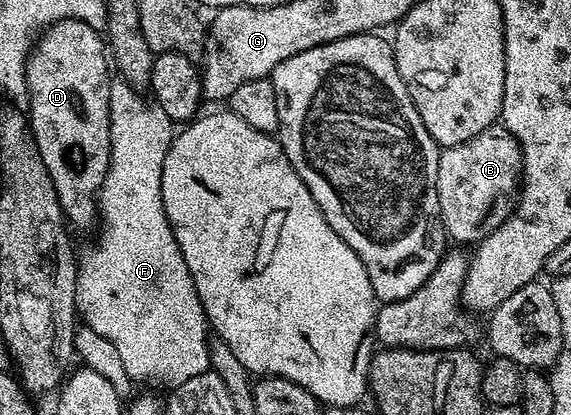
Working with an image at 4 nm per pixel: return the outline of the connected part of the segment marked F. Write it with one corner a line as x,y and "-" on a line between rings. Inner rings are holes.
120,77
114,78
109,84
111,153
107,177
99,192
101,236
85,256
80,256
75,305
80,322
95,329
99,337
107,337
107,341
115,345
123,361
123,369
127,369
130,379
138,384
148,379
158,379
161,383
169,383
170,388
175,388
183,381
210,370
211,328
199,301
195,281
187,269
187,261
183,261
183,253
163,209
163,161
175,138
175,124
156,102
148,98
140,99
137,95
140,95
138,88

